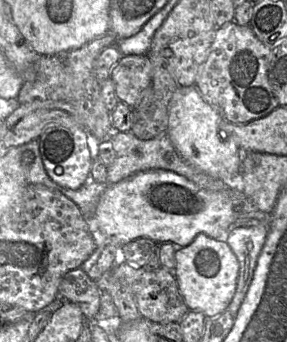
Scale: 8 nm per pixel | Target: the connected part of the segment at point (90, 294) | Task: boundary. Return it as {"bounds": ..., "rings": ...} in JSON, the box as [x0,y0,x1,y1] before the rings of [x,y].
{"bounds":[58,267,100,321],"rings":[[[80,267],[67,272],[60,281],[58,296],[81,309],[85,321],[94,320],[100,310],[100,289]]]}

